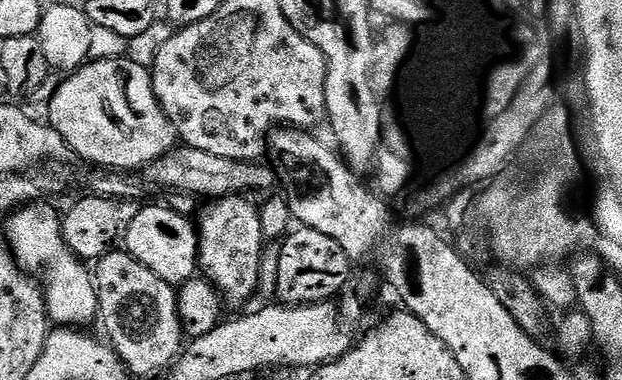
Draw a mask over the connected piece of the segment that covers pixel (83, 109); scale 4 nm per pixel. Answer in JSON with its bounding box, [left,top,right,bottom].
[49,57,177,171]

